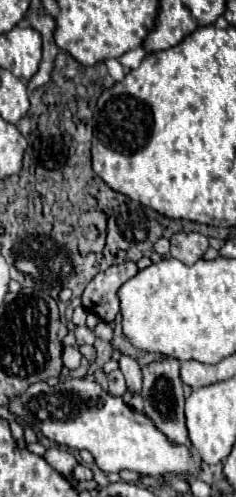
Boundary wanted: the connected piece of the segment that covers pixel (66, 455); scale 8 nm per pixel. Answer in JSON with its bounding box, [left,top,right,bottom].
[44,445,78,477]

